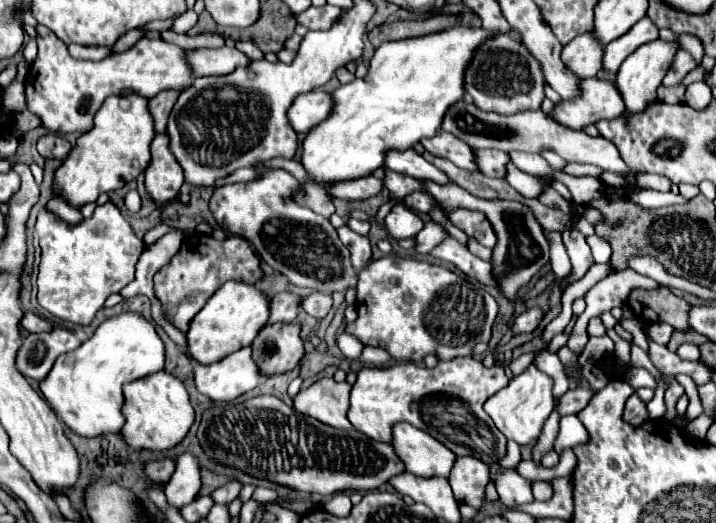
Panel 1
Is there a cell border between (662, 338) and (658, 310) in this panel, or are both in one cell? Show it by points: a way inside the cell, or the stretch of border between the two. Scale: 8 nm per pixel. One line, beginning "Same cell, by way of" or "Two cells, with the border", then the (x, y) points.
Two cells, with the border (646, 327), (653, 323), (666, 323), (670, 324), (670, 326), (673, 326), (675, 328), (675, 331)

